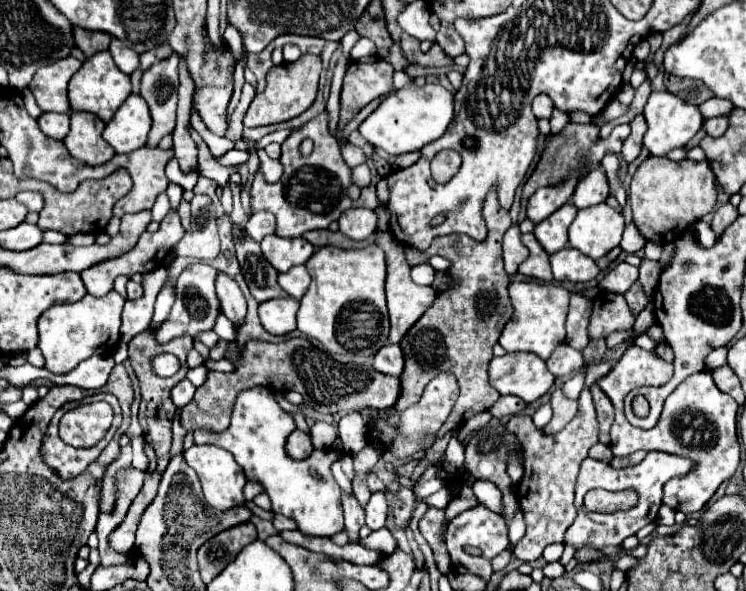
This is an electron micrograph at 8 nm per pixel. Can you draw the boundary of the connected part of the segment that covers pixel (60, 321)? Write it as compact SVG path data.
M112 290L102 298L86 294L74 304L56 304L50 310L42 312L38 318L38 348L44 354L44 368L52 374L68 374L82 360L100 354L114 354L120 340L120 314L124 298Z

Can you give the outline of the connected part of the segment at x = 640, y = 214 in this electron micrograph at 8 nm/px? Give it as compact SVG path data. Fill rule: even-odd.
M646 158L632 176L630 204L634 212L634 224L640 234L654 244L670 244L680 238L688 226L702 220L716 205L714 172L709 162L694 160L668 160Z

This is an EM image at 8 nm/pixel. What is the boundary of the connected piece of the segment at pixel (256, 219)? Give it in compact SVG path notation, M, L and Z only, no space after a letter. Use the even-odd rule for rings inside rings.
M268 210L256 212L256 214L250 216L250 220L248 220L248 224L246 224L244 230L250 234L252 240L260 242L264 236L274 234L274 230L276 230L276 218L274 218L274 214L268 212Z

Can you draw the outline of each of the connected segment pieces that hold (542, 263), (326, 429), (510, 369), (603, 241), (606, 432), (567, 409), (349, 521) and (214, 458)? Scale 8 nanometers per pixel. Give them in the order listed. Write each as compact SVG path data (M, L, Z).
M522 234L522 244L530 250L530 256L518 266L518 272L532 276L532 278L538 278L538 280L544 280L544 282L552 282L552 270L550 270L548 254L538 244L534 234Z
M316 422L316 424L312 426L310 436L312 436L314 448L328 450L328 448L332 446L332 442L336 440L336 430L334 430L330 424L326 424L326 422Z
M530 352L494 356L488 366L488 376L500 394L518 396L528 404L546 394L554 384L554 376L548 372L544 360Z
M596 204L578 210L578 216L568 228L568 242L592 260L602 258L622 240L624 218L608 204Z
M594 384L590 390L592 390L592 398L594 398L598 422L600 422L600 442L610 444L610 428L612 422L614 422L614 406L612 406L610 398L606 398L606 394L600 390L598 384Z
M554 390L552 392L550 406L554 410L554 416L552 416L552 422L546 428L542 428L544 434L556 434L556 432L560 432L574 418L574 414L578 410L578 402L576 400L568 400L562 394L562 390Z
M342 492L341 503L344 513L344 524L346 530L350 534L352 542L358 542L358 530L364 526L364 508L358 504L358 500L354 498L354 494L346 494Z
M194 444L192 448L188 448L184 452L184 458L186 458L188 466L192 466L196 470L196 474L202 482L204 498L210 506L214 506L216 510L228 510L232 506L244 504L242 488L246 484L246 478L242 474L242 468L238 466L238 462L234 460L234 456L228 450L222 450L220 446L212 446L212 444L204 444L204 446Z

